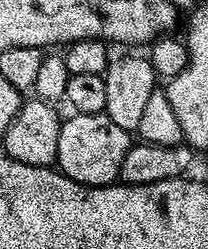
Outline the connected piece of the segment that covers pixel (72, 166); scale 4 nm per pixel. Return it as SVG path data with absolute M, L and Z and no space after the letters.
M79 112L70 117L70 120L65 118L61 121L56 167L67 178L92 188L114 183L121 175L123 158L131 143L131 133L123 130L123 126L115 126L115 122L111 122L104 112Z

